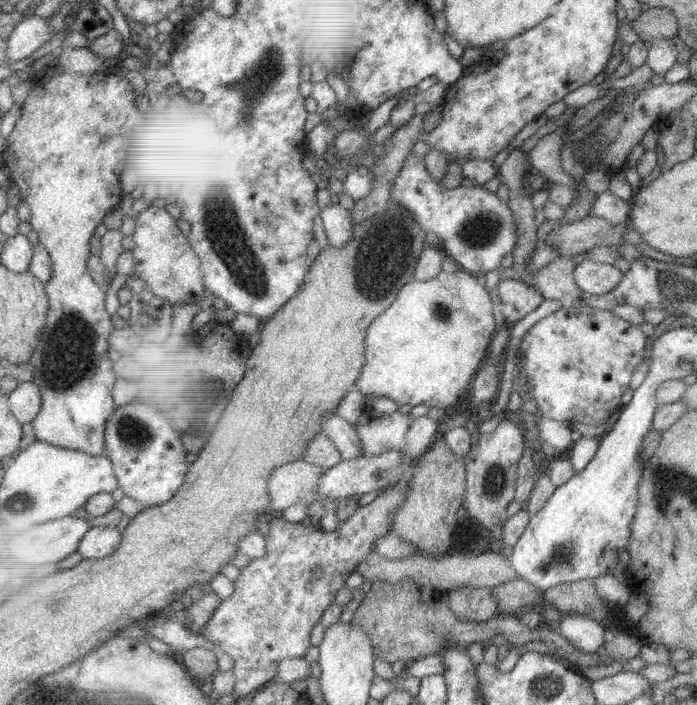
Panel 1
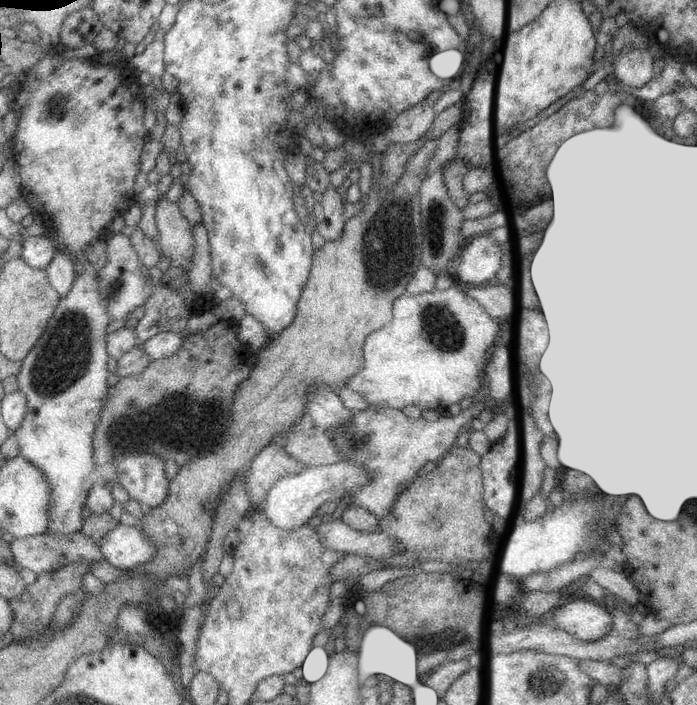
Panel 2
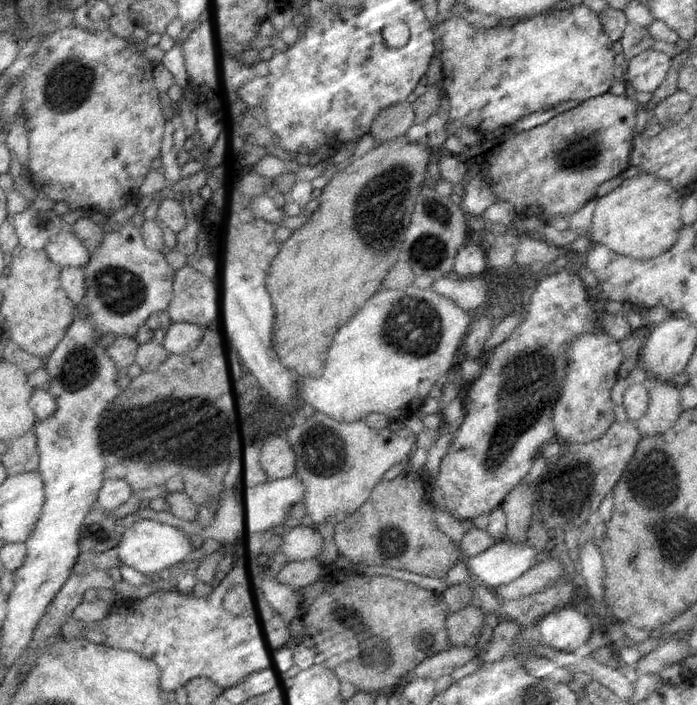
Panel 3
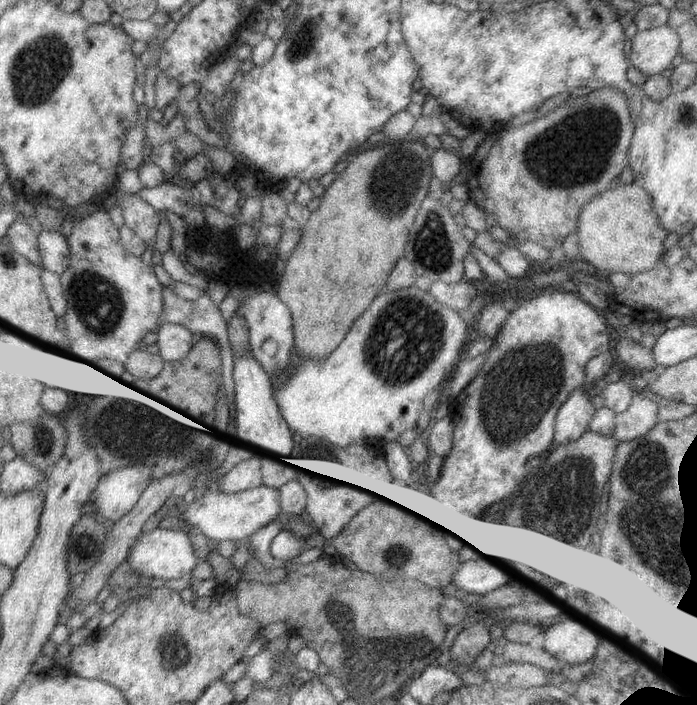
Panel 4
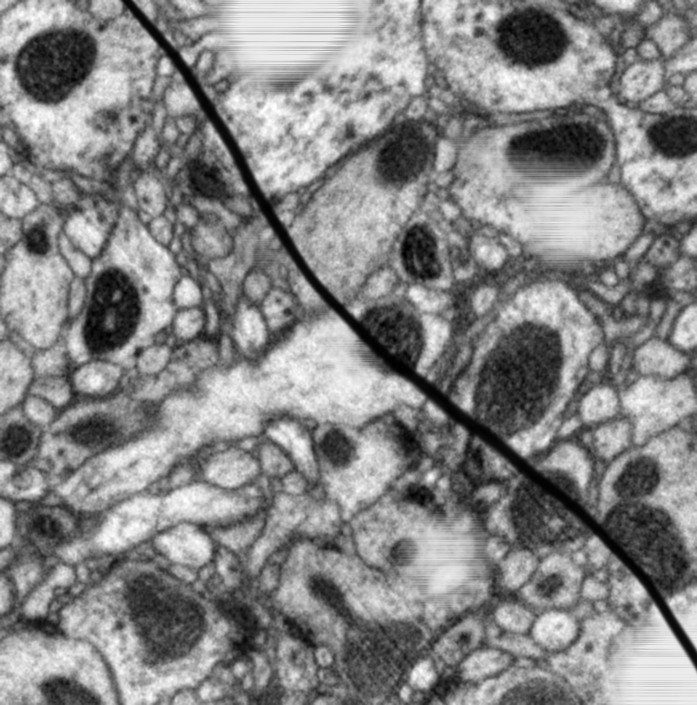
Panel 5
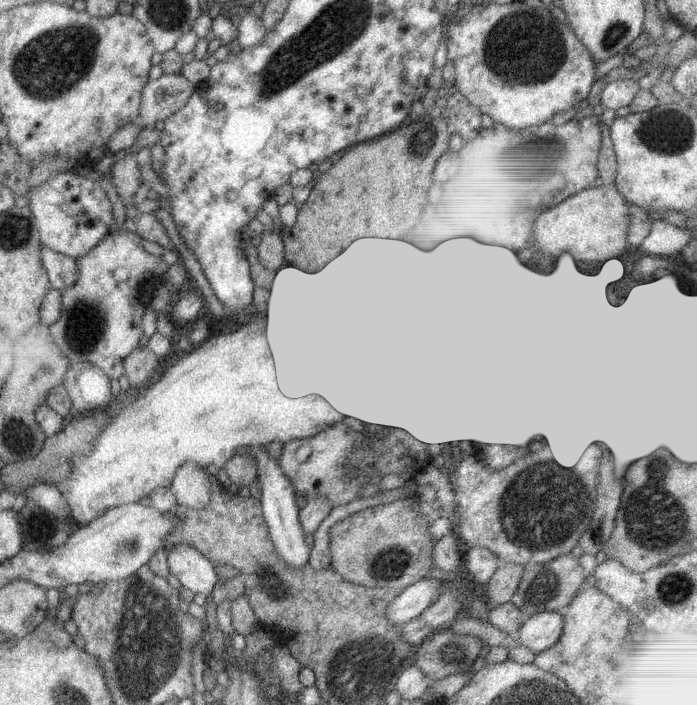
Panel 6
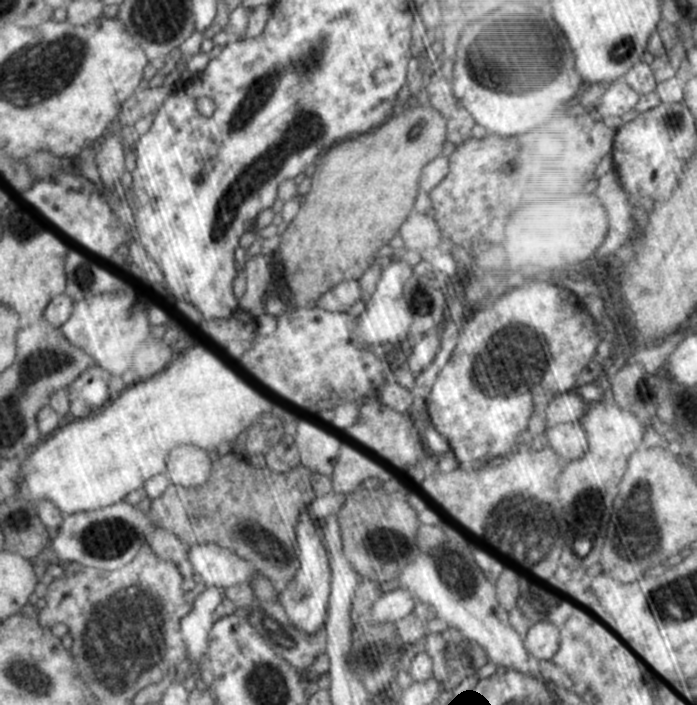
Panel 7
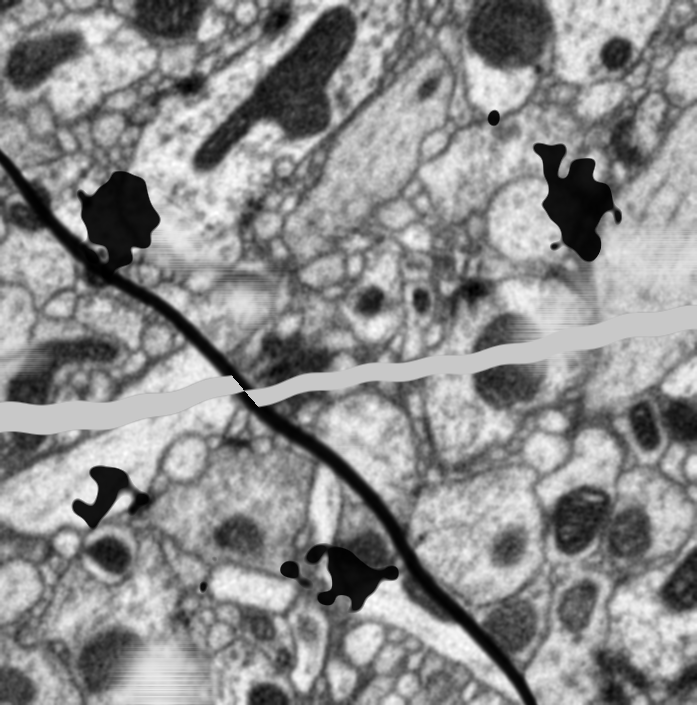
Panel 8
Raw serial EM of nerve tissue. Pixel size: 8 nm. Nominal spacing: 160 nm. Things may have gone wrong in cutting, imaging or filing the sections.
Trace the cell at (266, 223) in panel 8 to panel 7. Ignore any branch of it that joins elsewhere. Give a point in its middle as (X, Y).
(257, 275)

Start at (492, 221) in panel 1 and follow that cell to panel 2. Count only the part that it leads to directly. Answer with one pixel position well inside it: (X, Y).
(479, 257)

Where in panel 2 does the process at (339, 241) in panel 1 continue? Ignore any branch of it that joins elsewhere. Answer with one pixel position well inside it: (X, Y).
(334, 220)

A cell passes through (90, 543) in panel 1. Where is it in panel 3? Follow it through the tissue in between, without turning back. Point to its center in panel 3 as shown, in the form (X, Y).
(147, 546)

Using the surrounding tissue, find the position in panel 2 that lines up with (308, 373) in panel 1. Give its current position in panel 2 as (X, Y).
(317, 371)

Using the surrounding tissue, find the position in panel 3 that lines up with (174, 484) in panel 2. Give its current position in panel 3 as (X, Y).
(188, 485)

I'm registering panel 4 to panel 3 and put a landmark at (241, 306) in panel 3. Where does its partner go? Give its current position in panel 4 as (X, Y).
(259, 319)

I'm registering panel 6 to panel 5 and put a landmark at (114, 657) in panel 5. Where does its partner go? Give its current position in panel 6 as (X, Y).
(126, 671)

